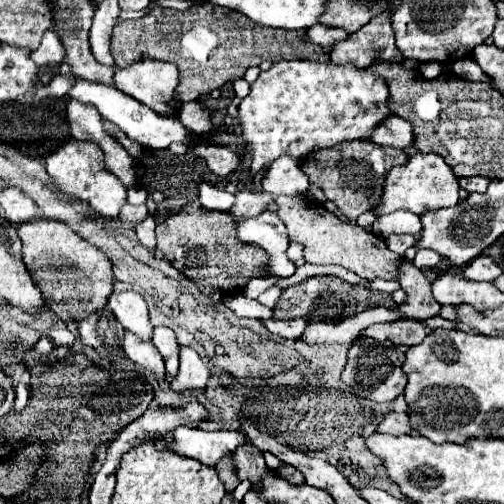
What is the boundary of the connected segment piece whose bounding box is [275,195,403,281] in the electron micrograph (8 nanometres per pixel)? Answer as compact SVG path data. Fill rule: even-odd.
M307 195L301 197L281 197L277 203L277 215L287 225L289 239L305 245L305 261L317 263L317 265L341 265L359 277L371 281L375 277L379 279L397 279L399 265L403 263L403 257L389 251L385 245L385 239L355 225L355 223L343 223L337 215L321 207L321 203L311 201Z

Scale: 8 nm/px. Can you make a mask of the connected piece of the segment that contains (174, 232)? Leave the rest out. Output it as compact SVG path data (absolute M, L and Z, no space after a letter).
M199 201L187 203L179 213L171 215L155 229L157 249L171 261L173 267L191 277L203 295L213 295L215 291L233 293L243 291L249 279L263 277L267 271L269 255L257 245L245 245L235 235L235 223L229 213L213 211L201 207Z

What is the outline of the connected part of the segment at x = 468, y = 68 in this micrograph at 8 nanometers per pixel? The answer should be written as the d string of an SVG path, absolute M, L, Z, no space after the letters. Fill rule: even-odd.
M471 57L457 59L457 61L453 63L453 73L455 73L459 79L467 79L467 81L485 81L485 83L491 85L489 75L483 75L485 71L483 71Z

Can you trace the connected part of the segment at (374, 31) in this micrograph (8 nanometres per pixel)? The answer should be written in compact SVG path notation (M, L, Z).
M393 7L373 17L347 41L337 43L329 53L331 61L333 63L353 61L357 63L357 67L369 67L377 59L387 63L403 63L405 57L397 49L395 35L391 29L391 11Z

